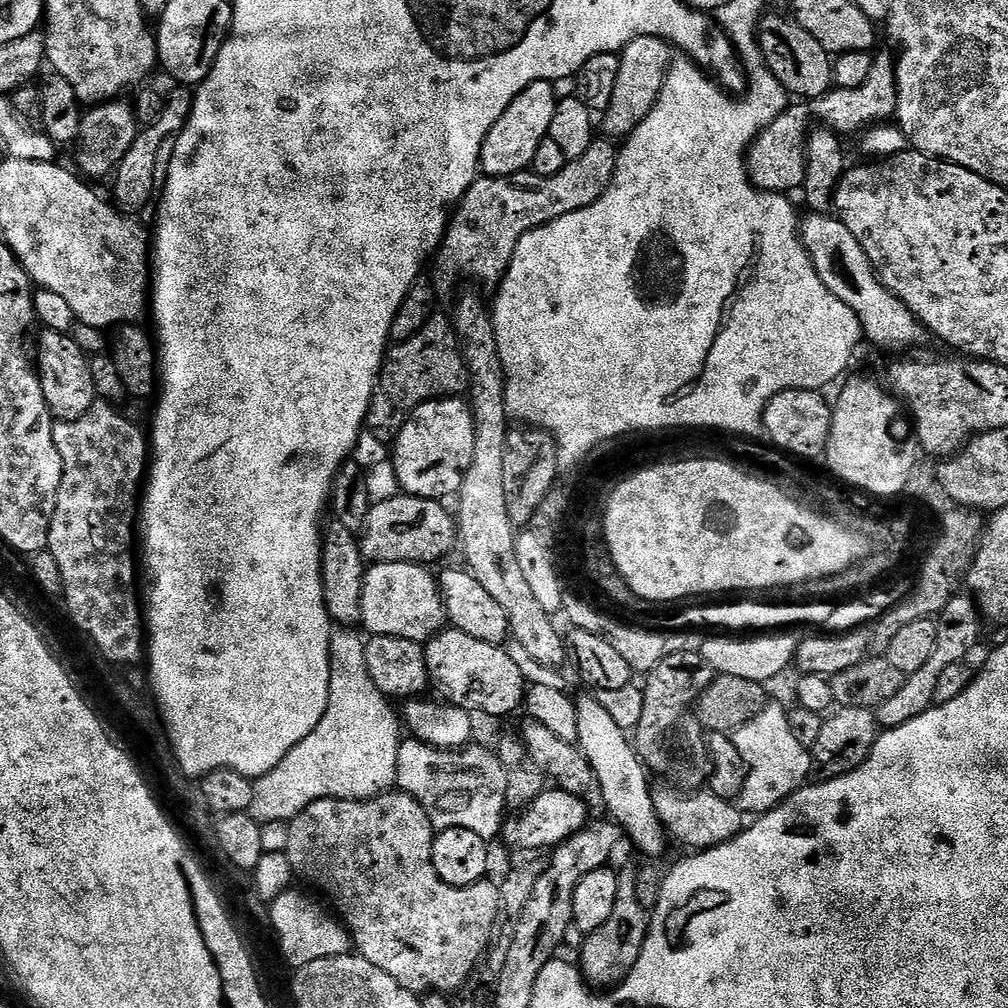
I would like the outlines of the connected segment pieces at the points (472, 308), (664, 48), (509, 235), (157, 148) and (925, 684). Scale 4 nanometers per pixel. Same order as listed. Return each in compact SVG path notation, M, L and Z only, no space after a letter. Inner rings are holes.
M464 292L460 301L456 304L456 313L451 313L452 329L456 332L460 353L464 359L464 365L468 371L468 390L466 400L471 405L474 418L474 457L471 458L470 469L463 476L462 486L457 493L456 509L457 533L460 547L466 558L465 565L472 576L476 577L493 599L497 599L502 610L506 611L510 618L510 634L515 643L518 643L530 658L544 666L559 669L567 663L567 652L564 639L559 633L555 619L544 610L540 602L536 600L534 591L528 586L528 582L520 570L516 554L516 532L513 528L506 510L506 494L503 493L503 455L506 448L506 438L510 427L510 417L506 410L506 382L504 381L504 367L502 358L498 354L498 338L494 334L494 322L489 305L484 305L484 300L476 292Z
M640 36L630 41L619 53L618 83L610 97L610 106L604 109L603 135L608 138L626 138L650 114L658 102L664 79L668 77L668 66L674 59L674 52L659 36Z
M593 139L590 150L582 154L582 158L574 158L568 161L558 174L553 176L539 176L530 170L519 172L513 176L484 176L477 178L466 190L466 194L460 199L451 213L448 222L448 231L445 232L442 241L442 253L444 252L444 276L452 280L455 276L465 276L468 280L477 280L480 284L499 285L508 273L510 262L514 258L514 250L518 242L530 230L542 227L543 224L554 222L566 214L574 214L574 210L582 210L598 198L610 186L616 169L618 148L611 139Z
M188 86L173 87L173 92L167 93L165 109L159 115L158 120L153 124L143 125L137 131L134 138L134 146L126 150L126 158L117 166L114 175L111 177L112 196L117 208L125 214L140 214L144 207L153 200L158 192L158 176L156 180L156 163L160 160L160 151L179 134L186 126L186 122L192 113L193 89ZM168 140L168 141L167 141ZM156 192L156 193L155 193Z
M963 594L953 596L951 602L940 613L938 642L934 642L934 651L930 653L930 659L926 662L926 666L922 666L922 670L917 672L907 673L902 690L898 690L898 694L894 694L894 698L882 702L874 709L877 725L881 729L897 728L918 718L923 712L927 712L934 705L934 690L938 686L938 674L942 674L942 670L946 670L946 666L950 666L954 662L969 659L968 655L971 654L972 647L980 640L982 613L977 601L971 595L968 596L963 596Z

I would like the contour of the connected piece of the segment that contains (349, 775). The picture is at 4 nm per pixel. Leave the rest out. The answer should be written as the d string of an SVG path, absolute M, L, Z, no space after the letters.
M340 626L335 629L332 638L332 677L330 678L330 694L328 695L328 709L326 714L322 714L322 722L318 722L318 726L314 726L314 730L310 734L306 734L306 738L302 738L302 742L298 742L298 746L294 746L294 750L290 750L286 754L286 758L282 758L282 762L278 762L278 766L274 766L274 770L270 770L270 774L259 777L254 783L254 802L250 802L250 810L248 815L254 817L259 824L291 822L293 818L302 810L306 810L306 806L310 806L315 800L369 800L375 796L381 796L383 792L389 791L397 783L396 771L398 770L398 752L402 741L402 720L396 712L391 708L389 697L383 696L378 690L378 686L374 686L374 682L370 678L370 674L366 670L366 654L364 653L364 645L366 643L363 635L356 636L357 629L352 626Z

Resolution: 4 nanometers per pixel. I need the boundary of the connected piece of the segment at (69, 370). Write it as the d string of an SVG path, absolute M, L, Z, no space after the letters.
M47 330L41 333L40 349L34 352L34 367L40 377L42 394L46 394L46 402L57 421L80 418L98 403L94 378L88 369L89 357L75 344L71 335Z

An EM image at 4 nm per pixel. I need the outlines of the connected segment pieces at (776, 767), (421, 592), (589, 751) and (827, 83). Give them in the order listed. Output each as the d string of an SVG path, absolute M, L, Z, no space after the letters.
M769 703L763 712L734 733L734 739L738 754L742 754L742 762L748 767L746 782L738 797L738 807L745 814L753 812L751 815L759 818L771 808L777 808L804 787L813 775L811 751L804 748L798 738L794 738L788 712L780 704Z
M372 564L364 573L364 585L362 586L362 614L360 615L360 624L363 631L369 637L374 636L393 636L394 638L406 638L407 640L415 640L417 642L427 642L445 627L446 617L444 615L444 599L440 593L440 585L435 575L431 576L427 567L419 564Z
M593 695L579 697L576 700L576 717L578 718L578 734L575 739L584 757L591 763L592 775L595 783L598 785L598 792L604 795L604 800L608 803L611 819L619 824L621 829L632 840L660 840L665 839L666 833L663 824L660 823L658 814L654 810L652 801L653 785L648 784L650 779L640 757L633 747L629 733L619 728L614 717L604 709L597 697Z
M772 10L765 14L760 20L758 39L760 50L764 53L764 62L776 77L785 92L805 101L816 100L832 91L834 81L832 79L833 57L795 19L787 15L779 16L779 11Z

